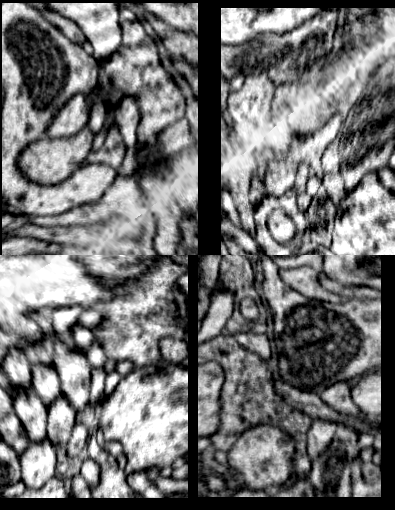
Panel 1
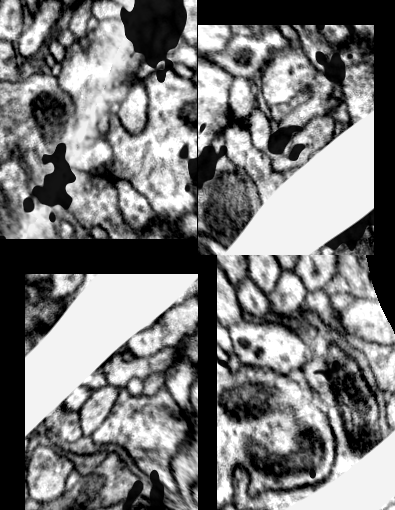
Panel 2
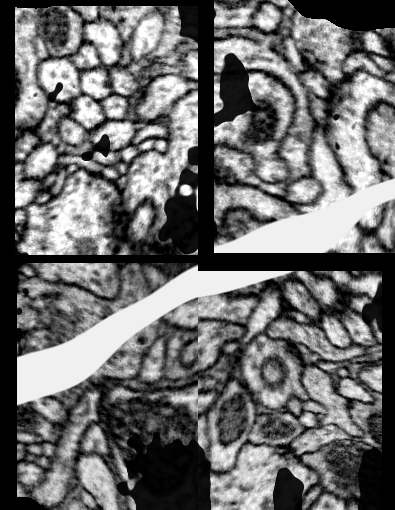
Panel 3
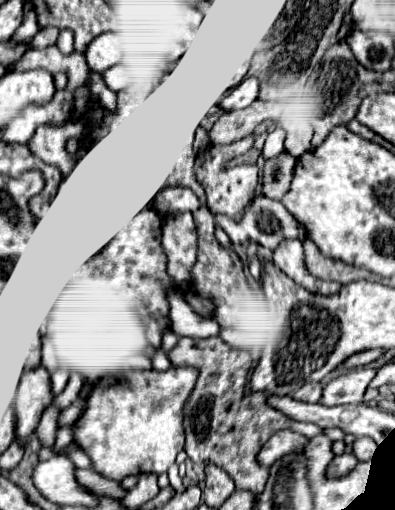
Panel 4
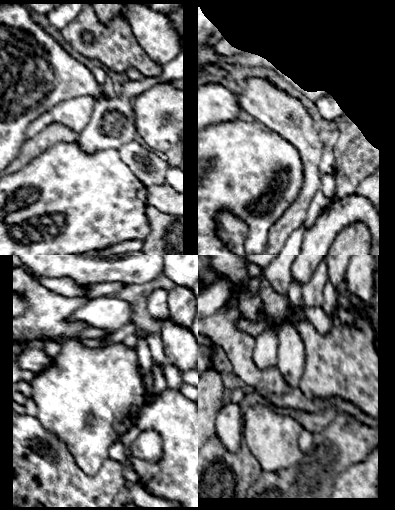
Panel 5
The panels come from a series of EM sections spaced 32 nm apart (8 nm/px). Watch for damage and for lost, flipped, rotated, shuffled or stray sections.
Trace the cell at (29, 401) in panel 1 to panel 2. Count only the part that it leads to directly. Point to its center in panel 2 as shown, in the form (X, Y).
(263, 265)

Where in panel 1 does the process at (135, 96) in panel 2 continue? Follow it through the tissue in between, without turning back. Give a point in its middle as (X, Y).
(173, 350)

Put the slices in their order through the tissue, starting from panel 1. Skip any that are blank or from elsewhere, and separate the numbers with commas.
1, 3, 5, 4, 2

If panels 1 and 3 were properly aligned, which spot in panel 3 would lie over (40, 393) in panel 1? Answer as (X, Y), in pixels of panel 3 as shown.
(111, 99)

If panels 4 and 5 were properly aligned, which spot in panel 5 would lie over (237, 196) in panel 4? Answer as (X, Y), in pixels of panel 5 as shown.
(148, 116)

